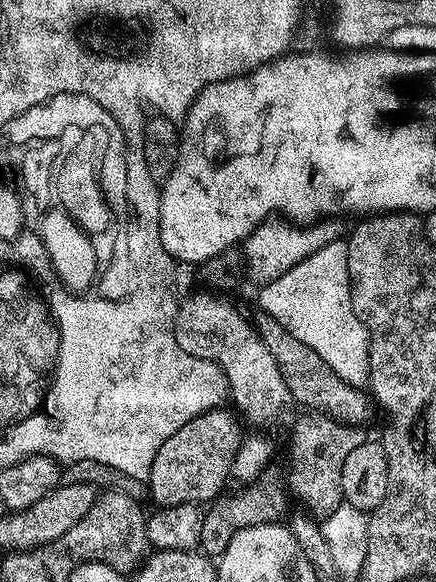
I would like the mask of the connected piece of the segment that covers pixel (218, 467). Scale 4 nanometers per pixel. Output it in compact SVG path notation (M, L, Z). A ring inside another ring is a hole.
M224 408L214 409L204 415L198 415L191 422L180 426L180 430L176 430L176 434L172 434L172 438L168 438L164 446L160 446L160 450L156 450L156 458L152 458L148 477L148 496L151 501L155 500L158 508L181 504L200 506L205 504L204 502L215 501L222 494L220 492L225 484L228 484L231 466L242 441L242 433L240 434L234 422L235 417L228 416L226 411Z

